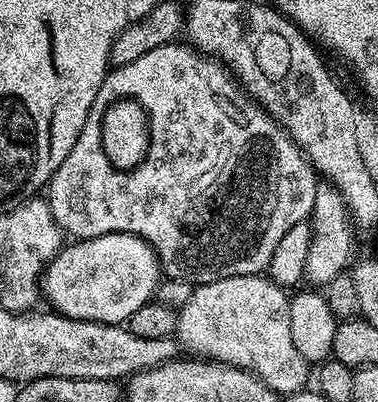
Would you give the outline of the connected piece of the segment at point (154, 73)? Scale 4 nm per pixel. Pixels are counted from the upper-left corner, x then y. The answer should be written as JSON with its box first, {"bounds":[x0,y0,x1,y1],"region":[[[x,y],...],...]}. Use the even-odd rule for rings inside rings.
{"bounds":[45,42,317,286],"region":[[[172,42],[165,46],[157,46],[157,50],[149,50],[149,54],[141,54],[134,62],[120,68],[112,67],[101,82],[101,90],[97,90],[97,98],[85,118],[85,126],[81,126],[81,134],[77,134],[77,142],[73,142],[73,150],[69,150],[69,158],[61,162],[61,166],[51,176],[51,182],[45,189],[45,199],[50,206],[53,218],[68,237],[75,240],[97,238],[101,234],[133,234],[140,236],[157,254],[160,269],[168,277],[187,280],[194,286],[217,282],[221,278],[234,276],[258,276],[266,273],[271,267],[273,250],[285,238],[293,226],[304,223],[313,210],[313,198],[317,194],[317,173],[307,155],[300,150],[291,135],[277,123],[268,112],[247,91],[242,84],[231,75],[230,68],[220,64],[210,55],[204,54],[186,43]],[[118,100],[135,100],[143,107],[148,120],[148,152],[144,160],[131,171],[117,169],[109,162],[102,145],[102,120],[106,111]]]}

